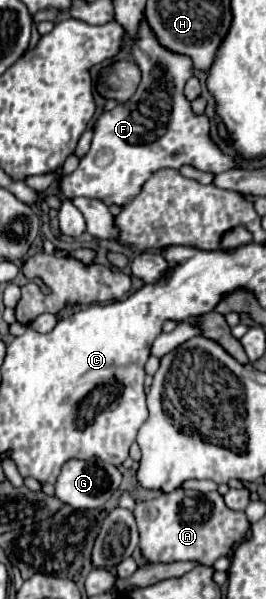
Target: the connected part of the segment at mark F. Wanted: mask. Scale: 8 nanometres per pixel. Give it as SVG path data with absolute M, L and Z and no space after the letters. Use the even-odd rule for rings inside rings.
M147 21L141 25L137 43L131 43L129 35L125 35L123 49L135 57L143 73L139 89L127 103L117 105L97 119L89 153L79 161L79 167L71 175L61 179L63 195L67 199L81 195L99 199L105 205L123 207L139 195L145 181L159 169L179 169L181 165L193 165L215 175L235 169L235 157L227 155L211 139L209 117L205 113L195 115L191 103L183 95L183 87L193 73L191 59L165 51L165 47L153 39Z

